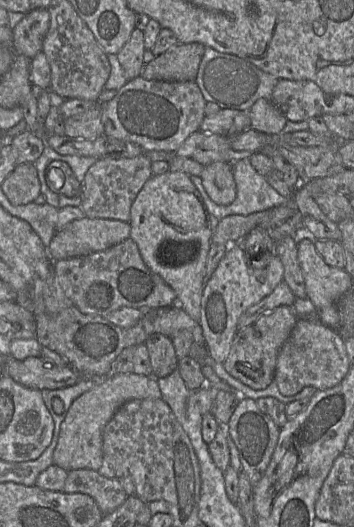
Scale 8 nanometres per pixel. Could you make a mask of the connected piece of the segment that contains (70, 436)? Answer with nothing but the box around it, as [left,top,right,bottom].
[53,373,162,472]

